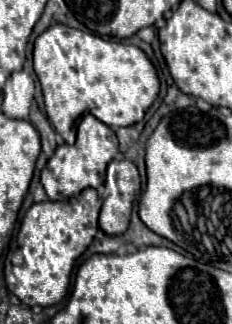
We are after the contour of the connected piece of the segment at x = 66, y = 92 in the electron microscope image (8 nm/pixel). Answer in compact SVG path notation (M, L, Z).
M64 24L50 26L46 32L42 32L36 38L34 72L42 86L46 114L50 114L48 120L68 144L70 144L70 130L76 128L80 116L92 114L110 128L132 126L144 118L146 110L154 104L160 92L160 80L158 80L156 68L138 46L116 39L106 40L97 34L70 28Z

